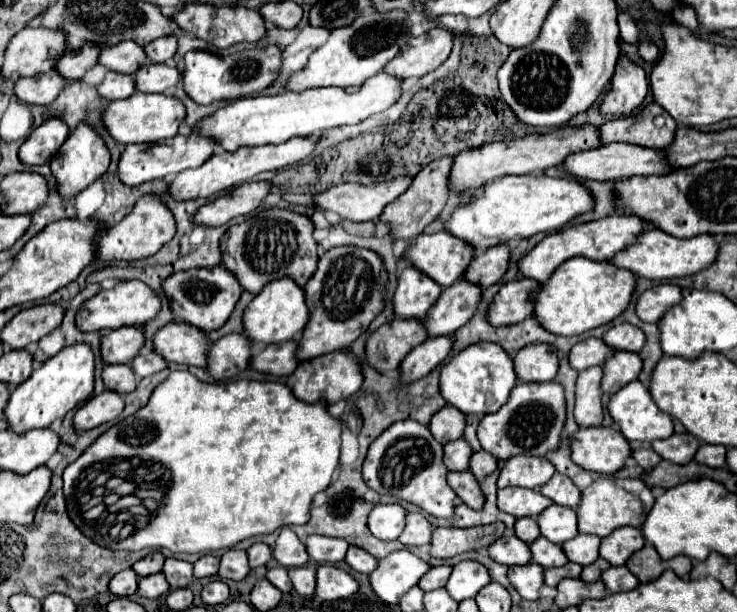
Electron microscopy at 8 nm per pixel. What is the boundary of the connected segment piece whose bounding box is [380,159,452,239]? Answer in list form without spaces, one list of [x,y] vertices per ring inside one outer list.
[[[436,159],[428,163],[428,167],[424,167],[414,177],[414,183],[408,187],[408,191],[404,191],[394,203],[390,203],[384,209],[384,213],[380,215],[380,221],[390,223],[394,239],[410,239],[420,235],[426,229],[426,225],[432,223],[442,213],[450,195],[450,187],[448,187],[450,169],[452,169],[452,159]]]

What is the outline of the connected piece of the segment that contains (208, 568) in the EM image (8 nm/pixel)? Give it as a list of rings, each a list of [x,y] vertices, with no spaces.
[[[206,553],[202,555],[196,563],[194,563],[194,577],[212,577],[218,573],[218,567],[220,567],[220,559],[212,553]]]

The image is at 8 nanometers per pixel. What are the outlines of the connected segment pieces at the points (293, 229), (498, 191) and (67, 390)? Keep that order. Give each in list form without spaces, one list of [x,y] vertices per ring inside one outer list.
[[[264,209],[226,231],[222,265],[230,269],[240,285],[254,295],[258,295],[268,281],[280,279],[284,275],[290,275],[296,283],[306,285],[318,263],[316,241],[312,233],[314,223],[308,215],[300,215],[288,209]]]
[[[504,175],[484,187],[484,195],[470,205],[458,205],[444,221],[444,229],[466,239],[476,249],[506,243],[512,237],[532,237],[540,231],[552,233],[568,225],[574,217],[590,213],[594,197],[590,189],[578,179],[548,177],[548,175]]]
[[[74,343],[64,347],[58,355],[46,359],[22,385],[18,385],[6,405],[6,419],[10,429],[24,433],[32,427],[50,427],[56,419],[62,419],[78,403],[92,397],[94,391],[96,357],[88,343]]]

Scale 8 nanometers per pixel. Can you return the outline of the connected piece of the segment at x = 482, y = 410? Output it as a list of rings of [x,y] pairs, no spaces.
[[[474,343],[460,351],[450,363],[444,365],[440,373],[440,393],[442,397],[464,411],[466,415],[486,415],[494,413],[508,401],[508,395],[518,385],[518,375],[514,371],[512,357],[498,343]]]

